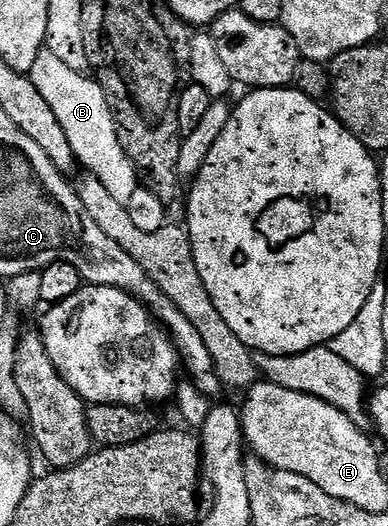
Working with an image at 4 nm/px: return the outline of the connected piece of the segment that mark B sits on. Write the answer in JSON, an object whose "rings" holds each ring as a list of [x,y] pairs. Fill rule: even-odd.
{"rings":[[[48,47],[42,49],[39,59],[35,59],[31,76],[35,87],[39,87],[39,95],[47,99],[63,131],[67,131],[68,142],[78,162],[82,166],[85,164],[89,168],[86,170],[97,177],[99,183],[103,183],[103,187],[107,187],[107,191],[119,199],[119,203],[128,206],[137,193],[137,185],[139,189],[139,174],[119,143],[117,124],[105,89],[88,72],[81,72],[63,63],[63,59],[59,59]]]}

